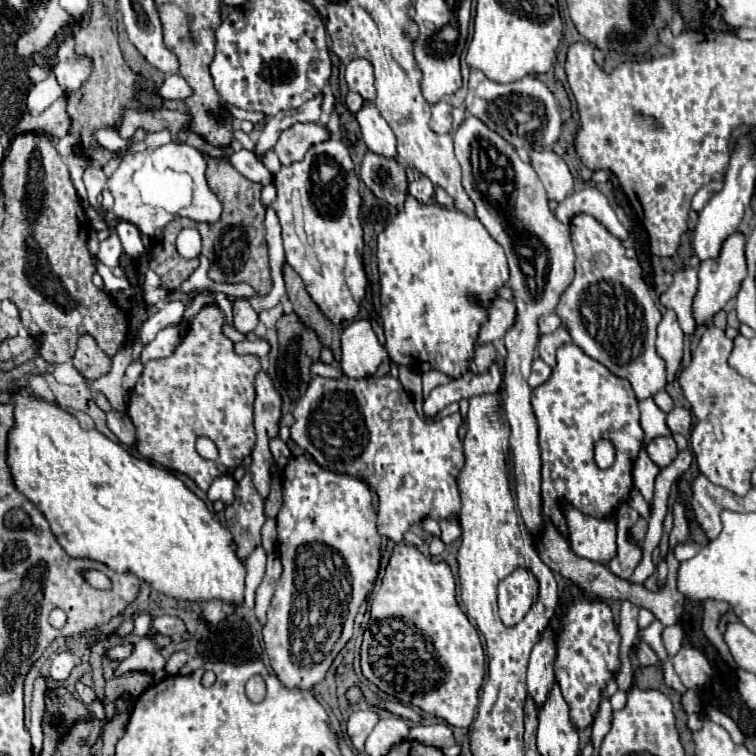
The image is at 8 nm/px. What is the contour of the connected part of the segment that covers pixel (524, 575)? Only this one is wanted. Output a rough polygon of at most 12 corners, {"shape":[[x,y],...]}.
{"shape":[[516,569],[498,585],[504,625],[516,625],[538,597],[538,583]]}

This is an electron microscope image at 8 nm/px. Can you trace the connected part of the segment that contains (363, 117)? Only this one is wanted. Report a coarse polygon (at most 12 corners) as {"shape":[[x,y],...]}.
{"shape":[[374,101],[356,119],[370,151],[396,157],[394,133]]}

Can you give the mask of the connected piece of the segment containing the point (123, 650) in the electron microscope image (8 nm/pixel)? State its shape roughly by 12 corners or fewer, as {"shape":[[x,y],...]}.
{"shape":[[116,645],[108,649],[110,659],[126,659],[132,645]]}

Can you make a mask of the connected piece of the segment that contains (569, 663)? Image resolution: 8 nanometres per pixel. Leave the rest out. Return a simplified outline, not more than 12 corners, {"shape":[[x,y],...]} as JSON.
{"shape":[[568,585],[554,675],[580,729],[618,669],[608,605]]}

